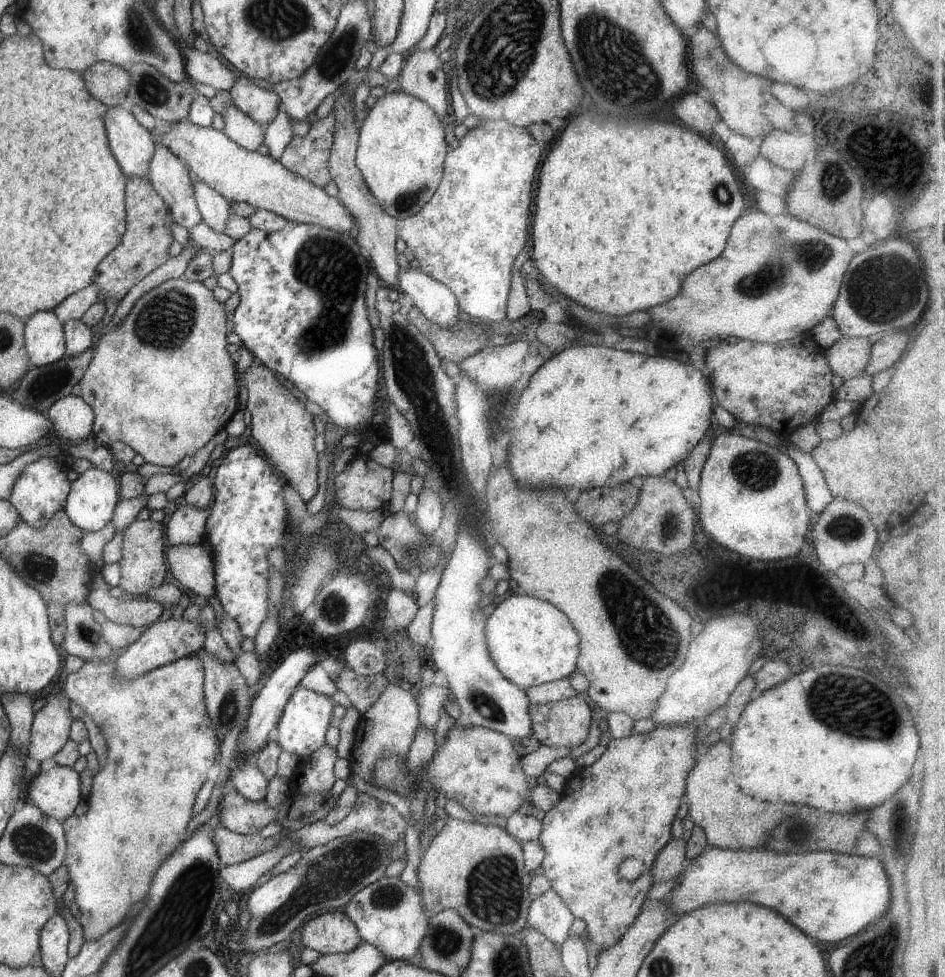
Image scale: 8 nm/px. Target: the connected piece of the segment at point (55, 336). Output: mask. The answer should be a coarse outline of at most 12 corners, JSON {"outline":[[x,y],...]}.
{"outline":[[37,311],[24,324],[31,367],[65,354],[62,323]]}

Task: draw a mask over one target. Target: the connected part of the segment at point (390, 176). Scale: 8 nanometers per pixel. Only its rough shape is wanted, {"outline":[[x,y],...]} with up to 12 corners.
{"outline":[[401,90],[377,98],[354,162],[403,220],[441,182],[444,120]]}

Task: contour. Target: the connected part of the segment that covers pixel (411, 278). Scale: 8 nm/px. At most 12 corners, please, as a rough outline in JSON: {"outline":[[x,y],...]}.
{"outline":[[399,268],[395,288],[433,324],[451,328],[455,295],[419,268]]}

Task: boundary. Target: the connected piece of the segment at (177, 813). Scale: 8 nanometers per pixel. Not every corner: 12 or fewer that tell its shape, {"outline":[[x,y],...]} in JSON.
{"outline":[[193,654],[61,690],[101,730],[60,822],[85,942],[187,838],[220,745]]}

